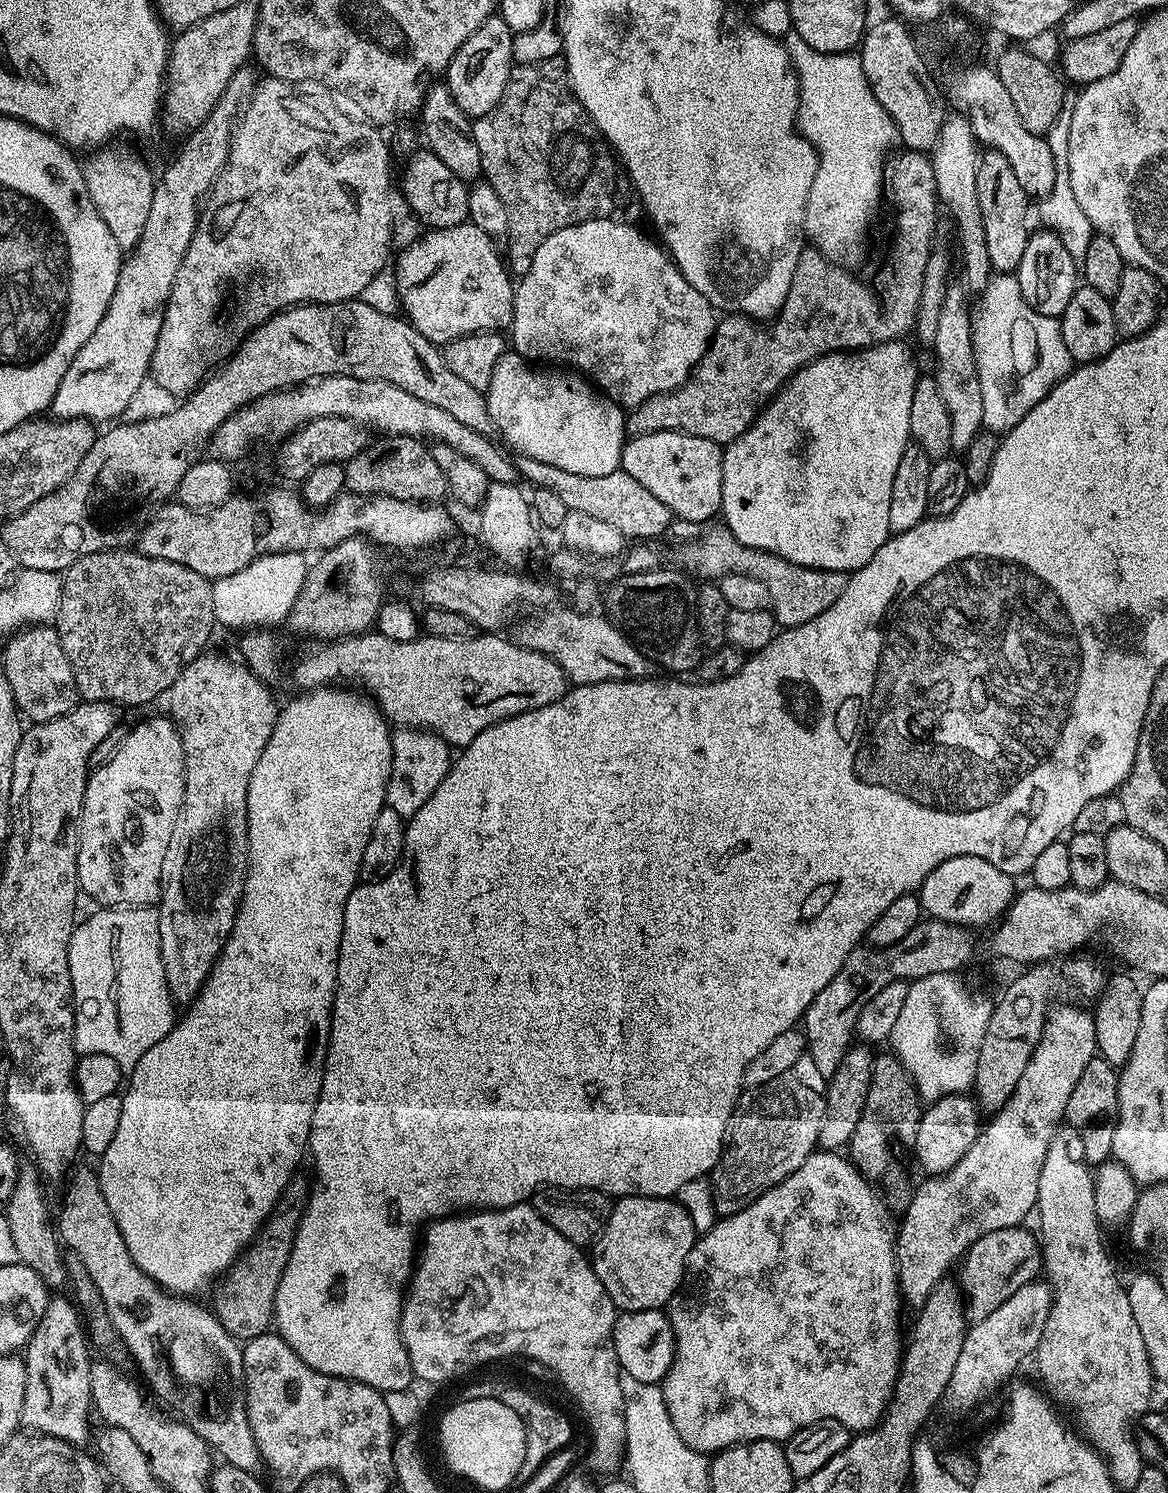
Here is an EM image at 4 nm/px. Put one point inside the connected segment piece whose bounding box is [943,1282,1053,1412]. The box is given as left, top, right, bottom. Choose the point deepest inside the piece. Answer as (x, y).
(993, 1347)

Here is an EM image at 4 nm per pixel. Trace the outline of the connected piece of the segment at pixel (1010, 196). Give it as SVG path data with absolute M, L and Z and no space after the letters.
M988 150L979 157L977 170L978 205L981 206L982 226L986 232L986 247L993 269L1000 274L1017 271L1026 251L1030 229L1028 230L1028 204L1030 198L1018 183L1006 154L999 150Z

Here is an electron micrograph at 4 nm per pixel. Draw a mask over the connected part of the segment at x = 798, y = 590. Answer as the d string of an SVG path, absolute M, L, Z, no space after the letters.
M719 527L706 533L697 544L688 544L681 550L683 571L696 578L719 578L726 574L746 574L750 578L758 578L758 582L770 590L770 611L781 629L793 628L802 622L810 622L810 618L818 618L822 610L830 610L830 606L842 598L842 590L846 590L848 581L845 573L823 572L820 568L803 568L791 564L774 554L738 542L738 538L734 538L727 527Z

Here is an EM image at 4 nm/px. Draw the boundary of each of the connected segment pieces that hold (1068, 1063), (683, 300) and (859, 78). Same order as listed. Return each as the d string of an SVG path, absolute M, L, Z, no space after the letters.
M1060 1002L1049 1011L1042 1038L1038 1046L1034 1046L1034 1054L1030 1054L1030 1062L1022 1078L1018 1078L1018 1086L1014 1086L1014 1094L1010 1094L1006 1103L989 1119L992 1121L983 1125L974 1146L962 1154L962 1162L958 1162L958 1166L941 1176L928 1176L925 1184L917 1192L911 1193L908 1209L902 1213L901 1220L904 1221L898 1224L895 1237L900 1295L903 1303L907 1307L909 1304L912 1310L919 1310L924 1305L937 1284L949 1275L948 1267L952 1263L955 1265L978 1237L994 1230L1019 1227L1023 1219L1033 1213L1046 1150L1050 1148L1050 1142L1057 1139L1056 1127L1064 1120L1066 1102L1070 1102L1070 1094L1078 1078L1082 1078L1086 1062L1098 1054L1093 1015L1089 1011L1079 1012L1076 1008L1079 1007Z
M601 218L566 226L550 234L534 250L530 270L519 277L514 288L510 344L529 362L557 360L557 365L571 366L604 395L631 410L646 402L646 398L687 382L696 371L696 363L706 354L718 316L712 303L686 282L655 239L650 240L634 225L616 219Z
M794 31L787 33L783 37L782 43L788 50L788 56L792 59L792 69L796 71L796 77L800 83L800 105L796 115L796 127L799 128L801 136L805 136L816 147L816 155L820 158L818 170L814 174L814 186L810 186L810 198L806 202L804 230L807 239L815 247L819 248L823 256L827 256L829 260L841 266L853 266L852 264L856 263L864 252L864 235L867 234L868 227L875 222L876 215L880 212L880 200L882 204L882 193L884 190L884 162L888 159L894 145L897 143L896 127L890 118L890 114L886 114L886 110L882 110L882 102L878 102L878 98L874 98L874 90L870 90L870 82L866 82L866 74L862 70L862 62L855 51L819 52L814 50L814 46L806 46L806 42L802 42L800 35Z

